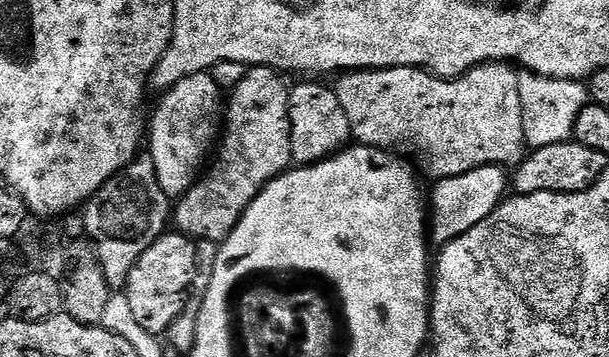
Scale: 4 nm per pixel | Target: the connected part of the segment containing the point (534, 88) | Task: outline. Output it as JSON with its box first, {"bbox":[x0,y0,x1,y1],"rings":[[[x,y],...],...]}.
{"bbox":[518,72,589,150],"rings":[[[528,72],[518,73],[519,104],[523,107],[523,136],[526,147],[538,150],[551,144],[568,142],[573,138],[575,120],[589,102],[589,91],[584,81],[572,82],[548,78]]]}

